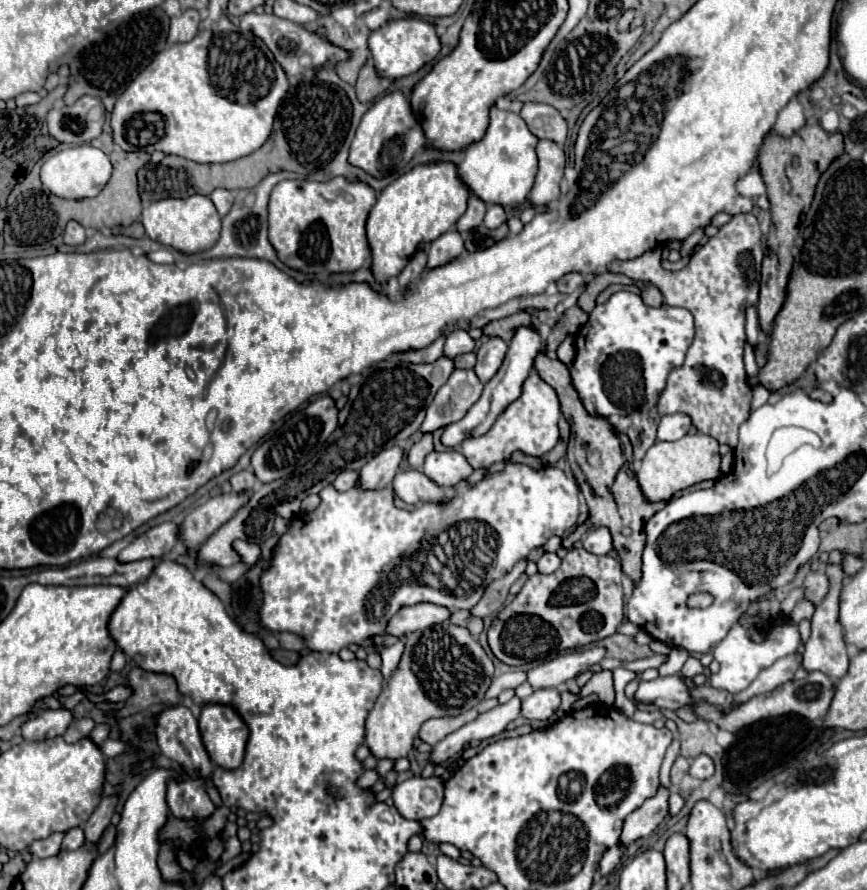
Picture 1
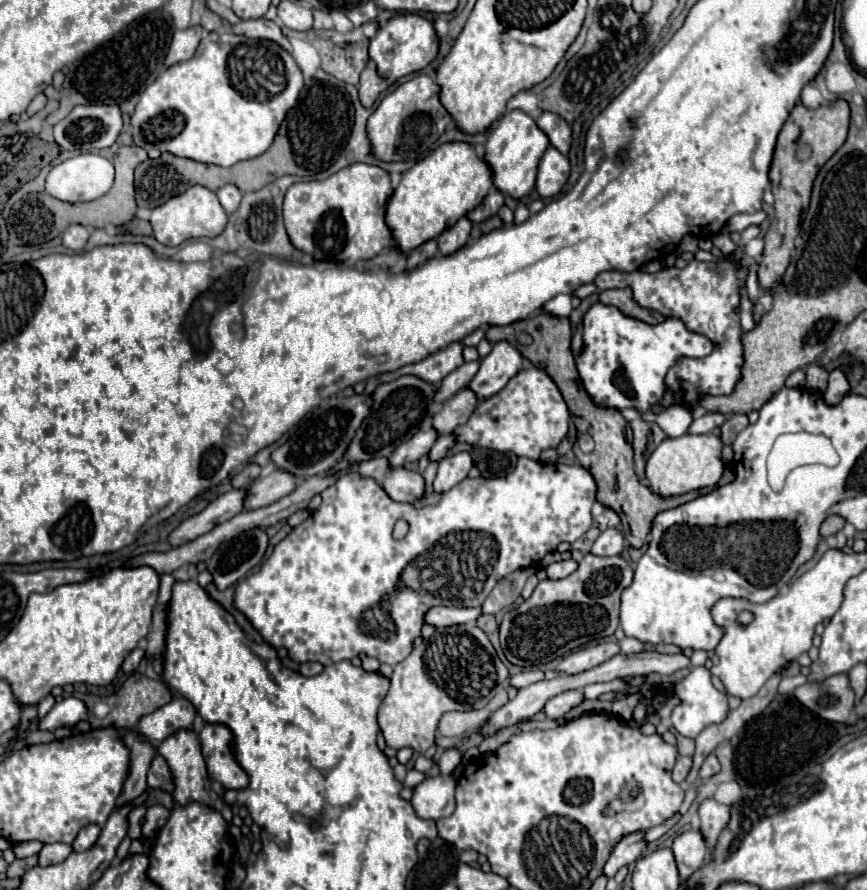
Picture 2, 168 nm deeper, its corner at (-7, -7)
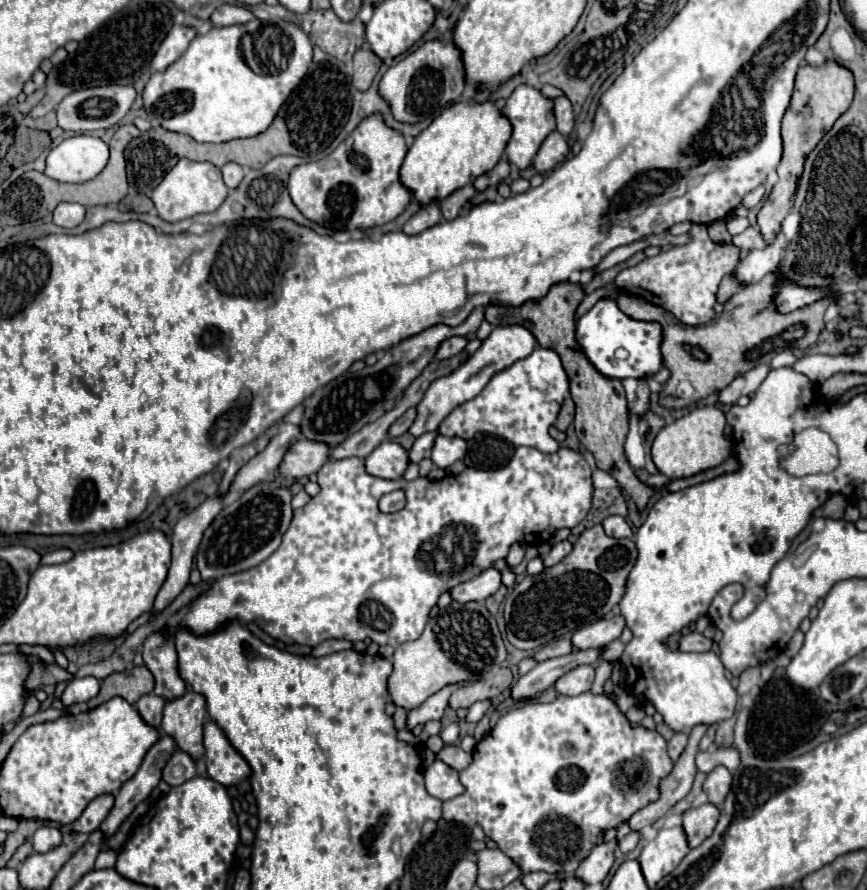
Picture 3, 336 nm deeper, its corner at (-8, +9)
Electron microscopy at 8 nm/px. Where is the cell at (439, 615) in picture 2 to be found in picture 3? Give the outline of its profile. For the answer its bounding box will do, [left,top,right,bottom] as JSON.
[450,568,500,602]

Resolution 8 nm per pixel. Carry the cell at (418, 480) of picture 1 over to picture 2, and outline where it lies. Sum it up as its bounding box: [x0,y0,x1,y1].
[381,468,425,502]

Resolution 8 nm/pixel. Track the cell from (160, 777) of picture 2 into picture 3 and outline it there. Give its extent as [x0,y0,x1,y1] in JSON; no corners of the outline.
[162,750,196,786]

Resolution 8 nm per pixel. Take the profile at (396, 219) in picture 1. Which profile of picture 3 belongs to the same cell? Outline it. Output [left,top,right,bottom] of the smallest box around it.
[400,102,510,206]

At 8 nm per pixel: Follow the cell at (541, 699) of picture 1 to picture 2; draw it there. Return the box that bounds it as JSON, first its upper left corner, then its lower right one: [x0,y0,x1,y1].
[545,690,585,718]

